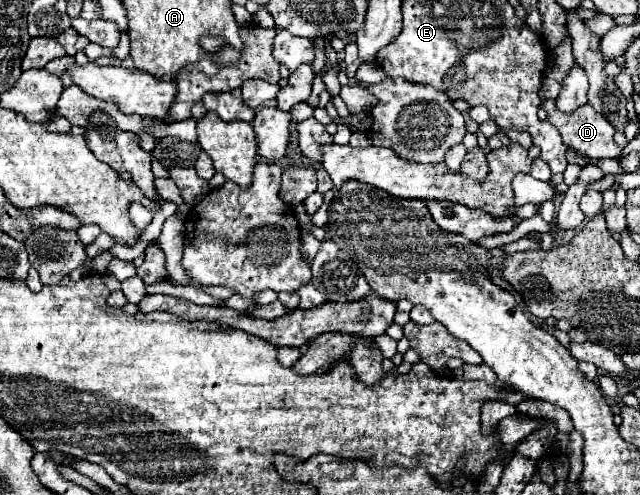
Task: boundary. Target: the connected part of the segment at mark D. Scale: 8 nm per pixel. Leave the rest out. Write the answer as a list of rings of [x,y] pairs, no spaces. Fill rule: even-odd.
[[[545,98],[541,102],[541,108],[547,112],[547,120],[559,130],[563,144],[567,148],[571,148],[573,152],[577,152],[579,156],[587,156],[587,158],[595,158],[595,160],[603,160],[603,158],[617,158],[621,154],[621,148],[613,142],[613,134],[615,128],[599,114],[593,110],[591,104],[583,104],[579,106],[579,110],[575,110],[575,114],[563,114],[557,110],[555,106],[557,100],[553,98]]]

